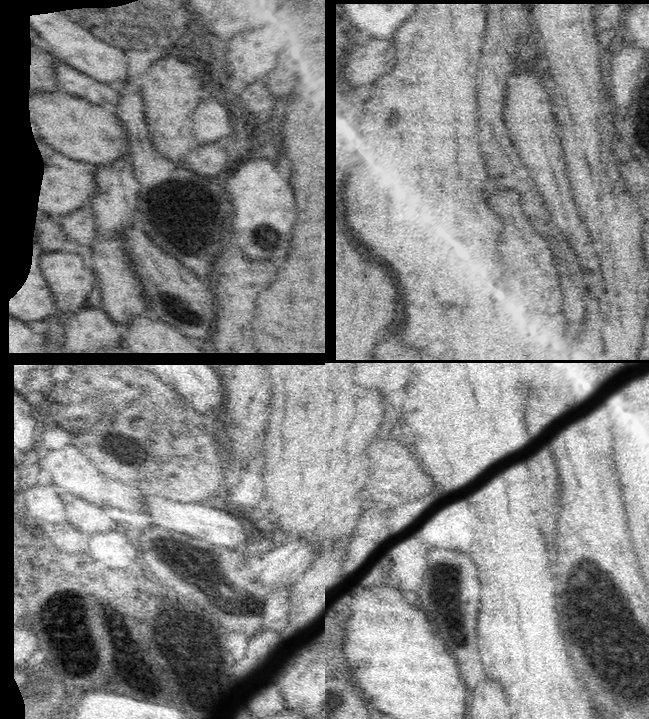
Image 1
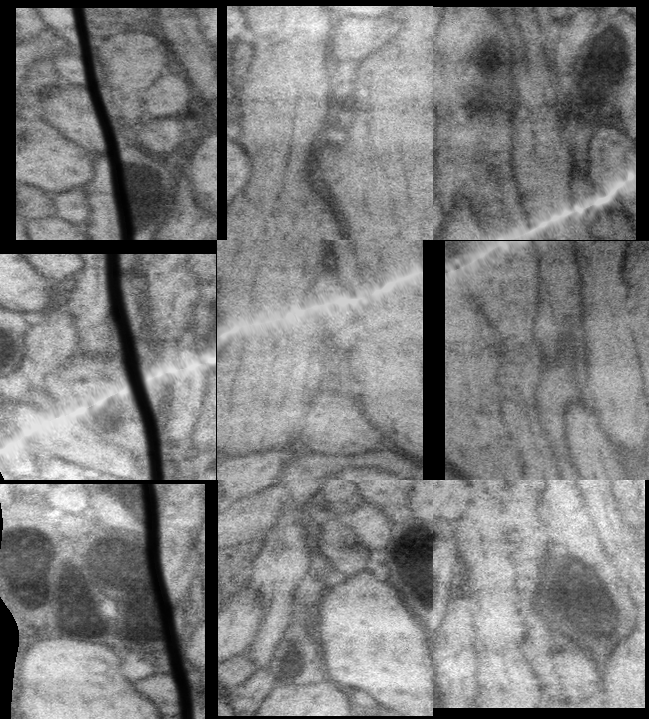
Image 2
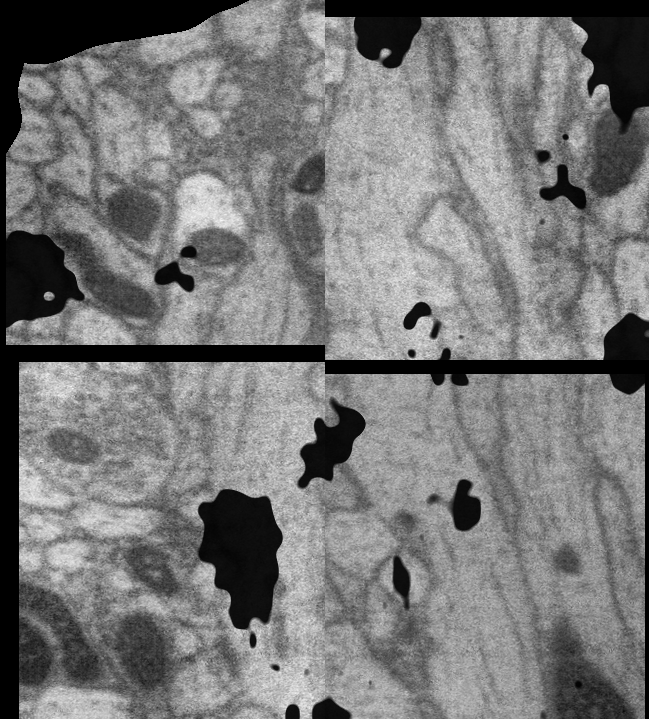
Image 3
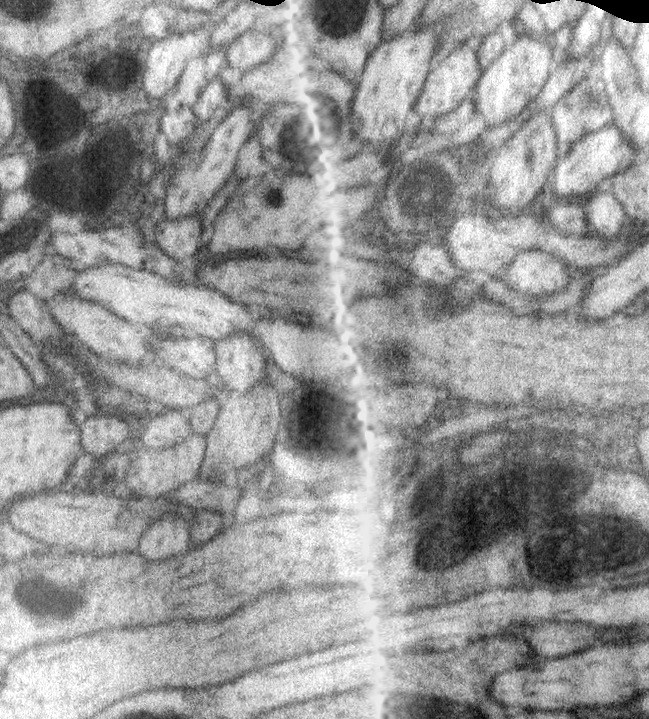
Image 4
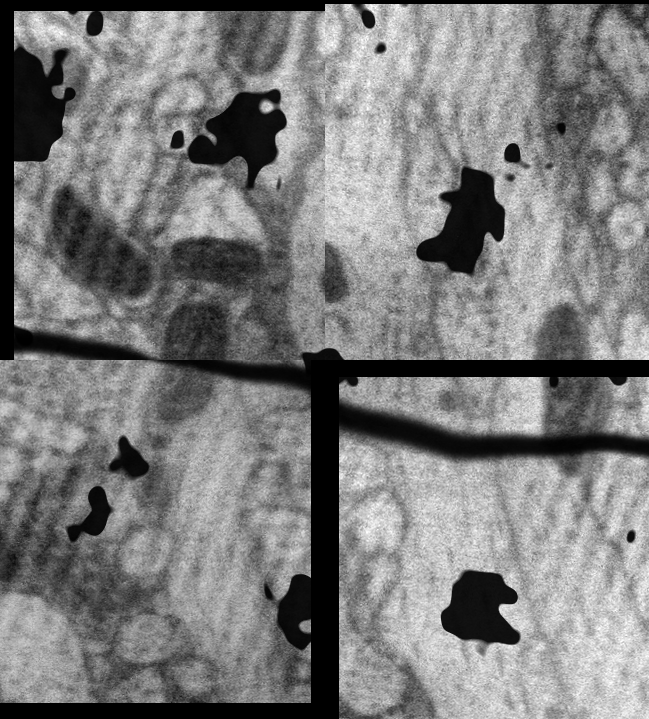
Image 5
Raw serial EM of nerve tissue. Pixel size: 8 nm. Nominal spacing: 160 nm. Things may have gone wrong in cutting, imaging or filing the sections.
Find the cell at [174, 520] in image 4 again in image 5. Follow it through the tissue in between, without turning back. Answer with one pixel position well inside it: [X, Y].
[377, 525]

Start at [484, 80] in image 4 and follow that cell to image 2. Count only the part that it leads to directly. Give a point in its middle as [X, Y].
[33, 154]

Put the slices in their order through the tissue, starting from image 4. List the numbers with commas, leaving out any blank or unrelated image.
4, 2, 1, 3, 5

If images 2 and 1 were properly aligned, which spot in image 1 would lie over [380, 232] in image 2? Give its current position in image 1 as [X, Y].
[441, 260]

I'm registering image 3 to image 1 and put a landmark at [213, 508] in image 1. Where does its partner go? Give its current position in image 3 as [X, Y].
[169, 506]

